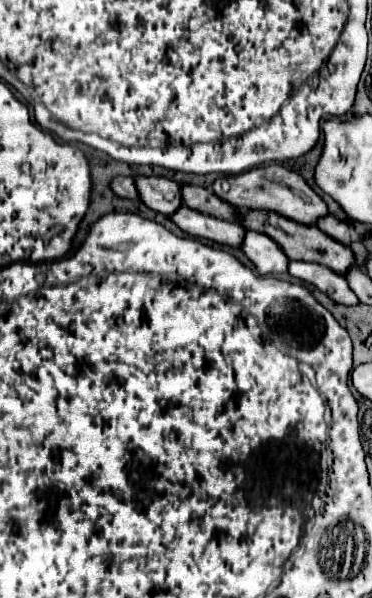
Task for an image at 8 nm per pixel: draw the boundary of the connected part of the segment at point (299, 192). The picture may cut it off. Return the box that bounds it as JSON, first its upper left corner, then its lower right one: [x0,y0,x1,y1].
[213,165,329,225]

